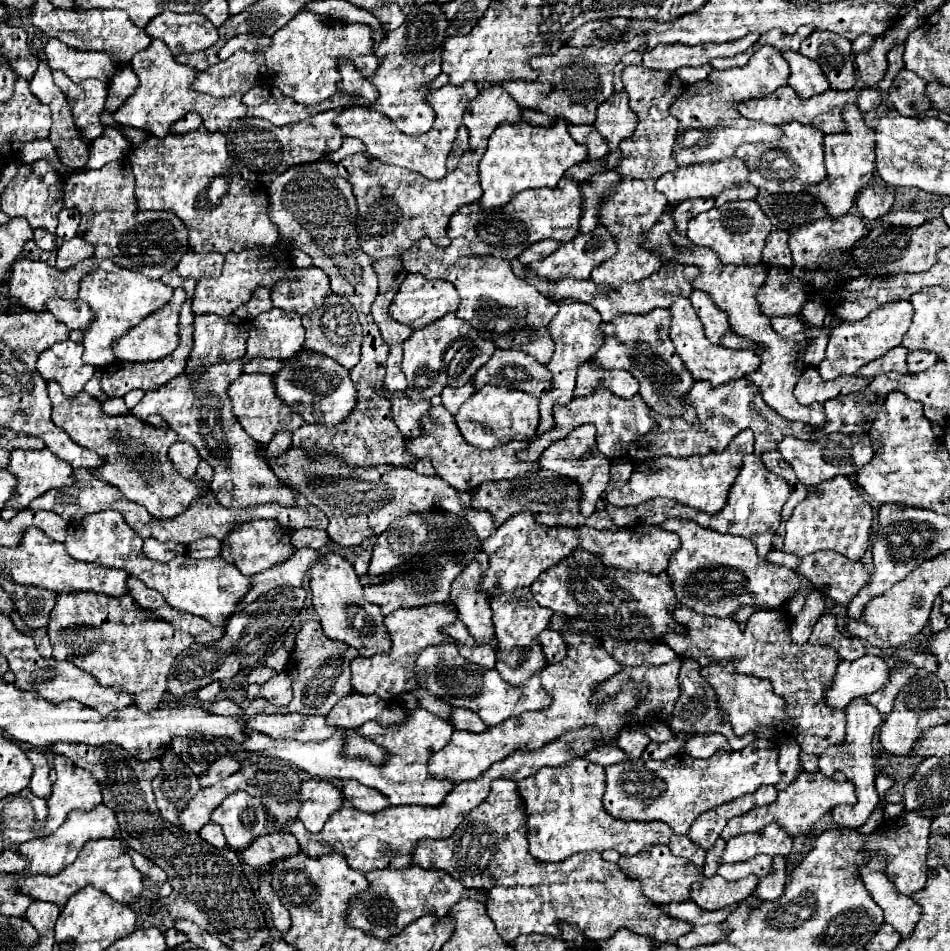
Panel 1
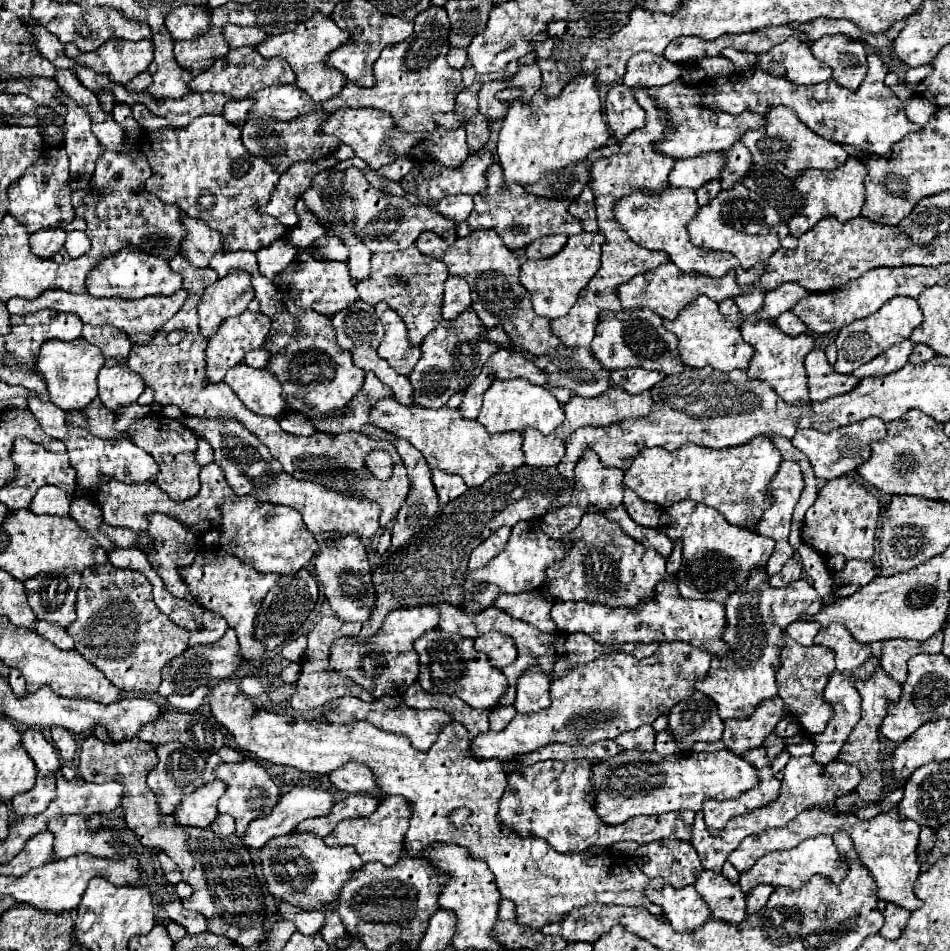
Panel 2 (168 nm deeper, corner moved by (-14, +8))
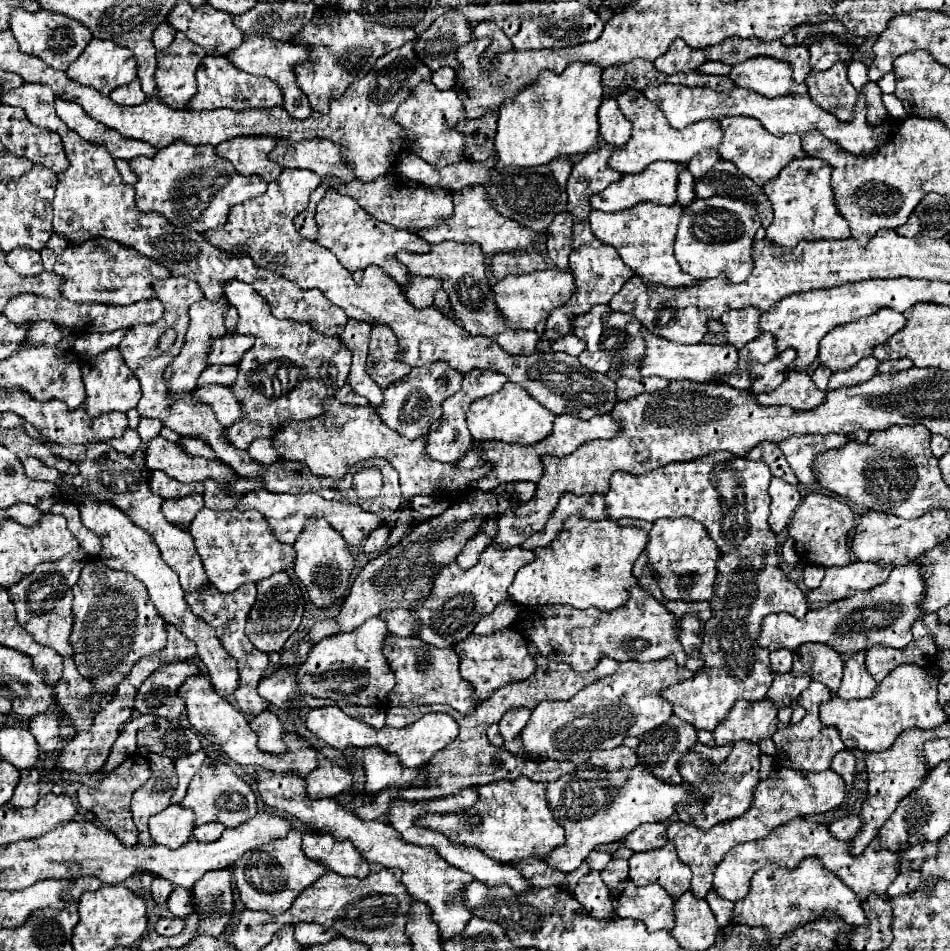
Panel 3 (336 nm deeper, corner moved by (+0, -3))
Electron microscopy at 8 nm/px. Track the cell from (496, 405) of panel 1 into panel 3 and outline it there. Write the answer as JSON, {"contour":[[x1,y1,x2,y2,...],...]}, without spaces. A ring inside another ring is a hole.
{"contour":[[506,382,500,392,472,402,466,412,466,418,468,418,470,434,476,442,500,440,506,444,528,446,528,444,536,444,540,440,544,440,552,432,556,416,550,410,542,408,542,404,538,400,534,400,522,386,518,386,514,382]]}

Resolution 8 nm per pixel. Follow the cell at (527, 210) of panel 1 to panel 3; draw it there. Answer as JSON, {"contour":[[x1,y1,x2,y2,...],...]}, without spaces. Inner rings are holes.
{"contour":[[482,186,476,188,464,188,460,192,454,194,454,216,450,216,448,220,442,220,440,224,432,226,432,228,422,228,416,232,418,236,422,236,426,242,430,244,438,244,444,240,452,240,452,242,474,242,482,248,484,254,492,256,498,252,512,252,512,250,526,250,530,246,534,246,538,242,538,238,542,234,532,232,530,228,524,228,504,216,500,216,490,200,486,198,486,192]]}

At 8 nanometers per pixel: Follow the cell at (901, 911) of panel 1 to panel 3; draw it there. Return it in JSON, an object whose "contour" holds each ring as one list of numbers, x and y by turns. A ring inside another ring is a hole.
{"contour":[[794,818,786,824,776,826,766,838,760,838,756,842,746,842,746,844,738,844,734,846,724,860,716,866,714,872,714,890,726,898,726,900,742,900,748,894,750,888,750,880,752,876,764,868,764,864,776,864,780,868,796,868,804,858,818,858,820,864,834,872,836,876,840,876,840,880,860,898,864,900,870,892,876,894,886,894,888,886,892,884,892,880,898,876,898,854,888,852,888,850,880,850,878,848,878,840,874,838,868,848,864,850,864,854,860,856,852,856,850,854,850,844,848,842,840,842,836,838,830,836,828,826,826,824,818,824,818,822,810,822,804,818]]}

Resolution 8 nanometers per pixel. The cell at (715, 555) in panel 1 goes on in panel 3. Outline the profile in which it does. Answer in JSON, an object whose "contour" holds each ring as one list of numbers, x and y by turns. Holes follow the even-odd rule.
{"contour":[[686,516,676,520,664,518,654,522,648,536,650,536,650,542,646,546,648,566,652,568,652,574,658,578,662,594,668,600,684,600,684,602,710,600,720,550,716,548,716,544,712,544,712,538,704,530,704,526]]}

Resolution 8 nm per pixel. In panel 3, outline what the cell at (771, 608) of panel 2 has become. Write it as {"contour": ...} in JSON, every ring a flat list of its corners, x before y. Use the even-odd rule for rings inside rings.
{"contour":[[712,452,708,456,690,460,690,462,674,462,666,464,654,472,632,476,626,472,612,474,610,490,606,494,606,512,608,518,620,520,620,518,640,518,646,522,656,522,658,518,680,518,690,516,692,520,704,524,708,530,708,536,714,540,714,544,720,550,720,560,716,562,716,584,714,584,714,596,712,596,712,618,706,622,704,628,704,642,700,650,700,658,704,660,704,668,698,670,698,674,692,680,684,680,680,684,674,684,662,692,666,700,672,704,672,714,680,720,686,720,696,730,714,730,716,724,724,720,724,716,730,712,732,704,738,698,744,700,762,700,772,684,772,672,770,672,770,652,758,646,758,634,760,634,760,622,764,616,772,612,794,612,796,618,804,616,808,610,806,596,788,576,780,570,780,558,778,558,778,544,776,534,768,526,768,512,770,512,770,496,768,496,768,484,770,484,770,468,764,462,752,462,740,456,730,456,728,452]]}

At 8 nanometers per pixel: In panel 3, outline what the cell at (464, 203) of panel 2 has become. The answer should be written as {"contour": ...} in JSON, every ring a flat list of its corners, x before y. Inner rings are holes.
{"contour":[[390,168,388,174,378,176,372,182,352,180,348,184,340,184,336,178,332,178,332,182,328,186,338,190,344,196,354,198,376,220,388,222,388,224,392,224,396,228,404,228,404,230,420,230,420,228,434,226,436,222,452,216,452,212,454,212,452,194,448,190,444,190,440,186,430,188,424,184,416,184,414,180,408,180,406,176,400,176,400,172,396,172,396,168]]}

